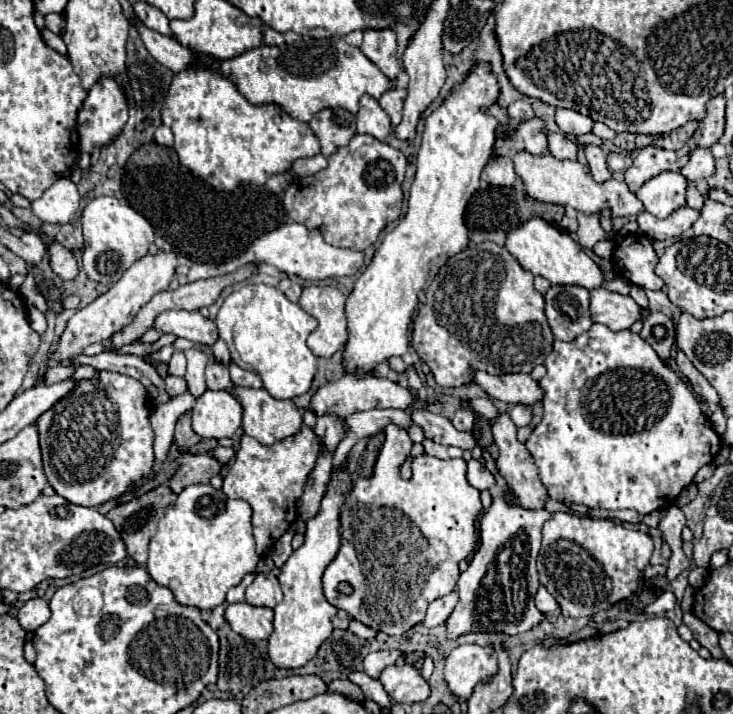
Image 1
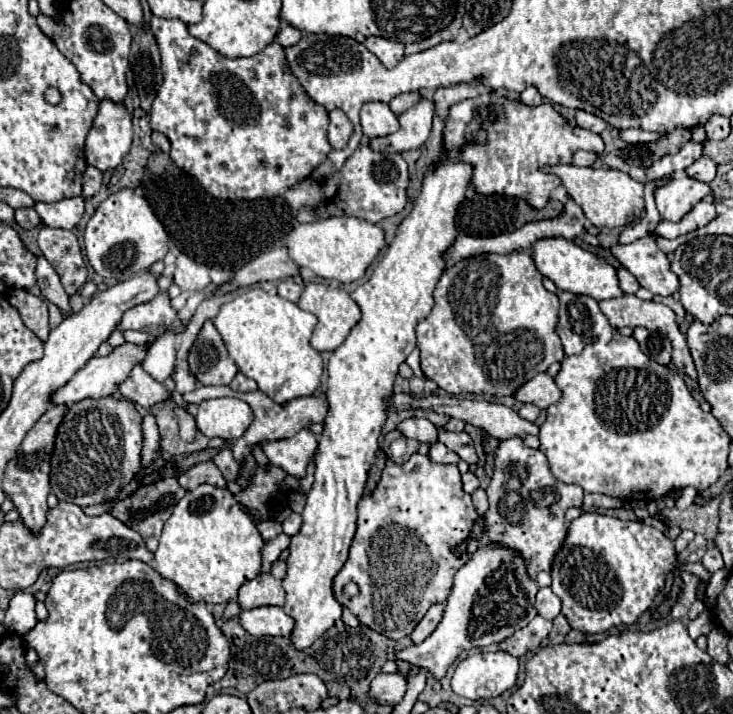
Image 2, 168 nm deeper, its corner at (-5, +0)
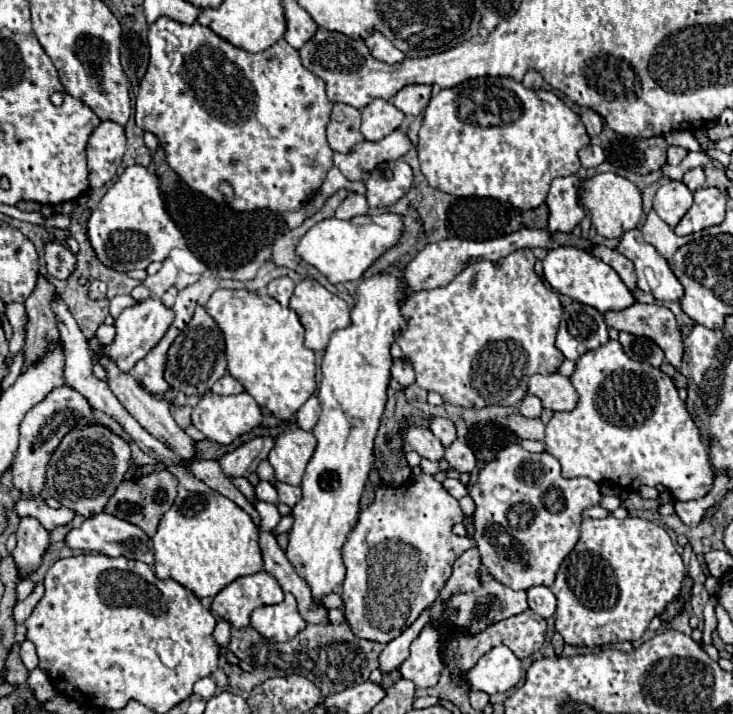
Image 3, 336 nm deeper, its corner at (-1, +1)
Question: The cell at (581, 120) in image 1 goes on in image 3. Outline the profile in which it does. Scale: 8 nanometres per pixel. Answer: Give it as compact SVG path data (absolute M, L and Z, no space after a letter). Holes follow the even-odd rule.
M587 110L585 114L581 114L581 120L583 120L583 124L585 124L585 128L587 128L587 134L589 134L589 136L597 136L597 134L601 134L603 120L601 120L601 116L599 116L597 112Z

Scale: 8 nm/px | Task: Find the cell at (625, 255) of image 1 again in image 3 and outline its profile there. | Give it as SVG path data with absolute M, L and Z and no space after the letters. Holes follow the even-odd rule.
M629 230L623 234L619 240L617 252L633 260L635 270L637 270L637 286L643 292L651 292L655 300L665 300L665 302L677 302L683 296L683 286L671 272L667 260L651 248L641 236L641 230Z

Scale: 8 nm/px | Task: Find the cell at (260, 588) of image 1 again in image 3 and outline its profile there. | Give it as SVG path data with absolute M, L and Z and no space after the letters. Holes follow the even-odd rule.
M265 570L243 576L227 584L211 602L211 612L227 620L231 628L247 628L249 616L255 608L265 604L279 604L283 600L283 590L279 582Z

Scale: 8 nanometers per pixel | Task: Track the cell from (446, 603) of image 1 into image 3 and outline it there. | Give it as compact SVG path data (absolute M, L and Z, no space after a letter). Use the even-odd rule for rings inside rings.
M425 610L407 630L401 632L401 636L397 636L395 640L391 640L383 652L379 654L379 670L383 674L397 670L399 664L403 664L403 660L409 656L409 646L411 642L419 636L419 632L423 630L423 626L429 622L429 610Z

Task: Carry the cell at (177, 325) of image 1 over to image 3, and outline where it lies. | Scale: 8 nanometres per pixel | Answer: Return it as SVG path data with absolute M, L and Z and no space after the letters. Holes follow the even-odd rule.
M115 296L115 298L111 300L111 308L109 308L109 312L111 312L113 318L117 318L123 311L123 308L133 306L133 304L135 304L135 300L133 300L131 296Z

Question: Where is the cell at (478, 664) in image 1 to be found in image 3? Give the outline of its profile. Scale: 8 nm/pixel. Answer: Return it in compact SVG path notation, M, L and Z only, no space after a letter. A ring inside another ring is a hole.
M497 646L483 654L477 666L467 674L467 682L473 690L487 694L507 692L521 680L521 660L507 648Z

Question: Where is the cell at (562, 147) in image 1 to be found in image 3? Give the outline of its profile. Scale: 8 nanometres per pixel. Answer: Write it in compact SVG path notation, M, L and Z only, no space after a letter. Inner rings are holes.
M587 146L579 152L579 158L581 158L581 166L583 168L597 168L603 160L605 160L605 154L603 154L603 148L601 146Z

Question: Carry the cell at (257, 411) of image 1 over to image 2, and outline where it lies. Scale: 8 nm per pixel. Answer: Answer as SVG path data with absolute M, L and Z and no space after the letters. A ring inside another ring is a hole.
M301 429L291 439L279 441L263 441L261 443L269 461L293 477L303 477L309 459L317 453L317 437L311 429Z

